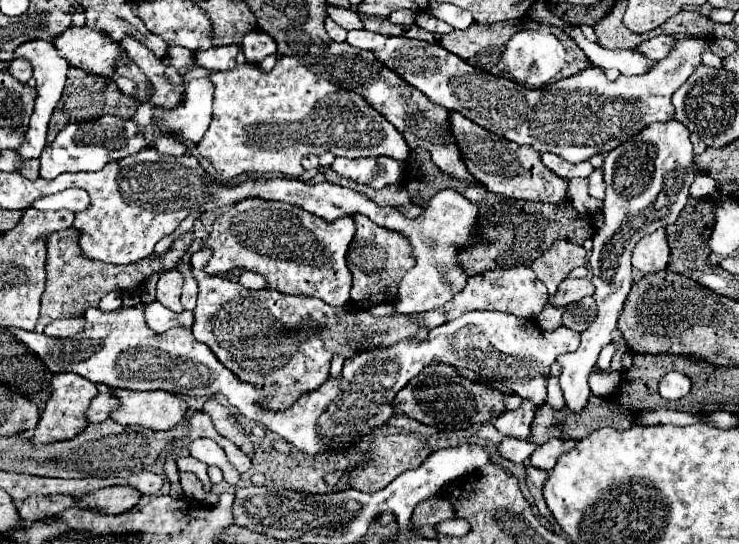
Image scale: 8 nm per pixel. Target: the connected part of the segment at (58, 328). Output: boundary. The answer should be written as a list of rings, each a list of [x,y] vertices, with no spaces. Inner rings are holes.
[[[72,317],[72,319],[56,319],[50,325],[46,325],[44,335],[48,337],[74,337],[76,333],[80,333],[84,327],[84,319],[82,317]]]

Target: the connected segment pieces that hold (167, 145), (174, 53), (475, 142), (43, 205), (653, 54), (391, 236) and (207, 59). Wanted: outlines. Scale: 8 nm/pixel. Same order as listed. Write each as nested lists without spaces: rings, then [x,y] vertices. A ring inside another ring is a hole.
[[[162,135],[162,137],[154,143],[154,147],[156,147],[160,153],[164,153],[164,155],[184,155],[184,153],[186,153],[184,141],[174,141],[174,137],[166,137],[166,135]]]
[[[168,47],[168,63],[176,69],[180,67],[192,67],[194,65],[194,53],[184,47]]]
[[[450,113],[450,125],[468,171],[492,193],[500,193],[510,199],[524,199],[524,201],[530,199],[530,201],[542,201],[542,203],[554,203],[554,205],[568,201],[568,181],[554,175],[540,161],[540,153],[536,149],[530,149],[528,145],[510,143],[482,129],[480,125],[472,123],[460,113]]]
[[[70,187],[59,193],[36,199],[30,207],[38,211],[56,211],[56,209],[70,209],[72,213],[84,211],[88,207],[88,193],[78,187]]]
[[[660,35],[660,37],[654,37],[650,41],[644,41],[634,51],[642,53],[650,61],[660,61],[670,53],[670,49],[672,49],[672,37],[670,35]]]
[[[354,215],[356,235],[350,243],[346,261],[352,271],[352,303],[360,309],[370,309],[380,303],[394,303],[398,295],[398,285],[408,269],[414,267],[414,255],[410,249],[410,241],[402,237],[402,233],[394,233],[390,229],[382,229],[374,225],[366,215]]]
[[[224,45],[224,47],[212,47],[208,51],[196,53],[196,65],[212,69],[212,71],[226,71],[234,69],[236,55],[240,51],[240,45]]]

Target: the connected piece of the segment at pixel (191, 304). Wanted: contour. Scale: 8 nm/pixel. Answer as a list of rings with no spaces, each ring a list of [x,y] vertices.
[[[178,263],[178,271],[182,273],[182,279],[184,279],[184,291],[182,291],[182,305],[186,309],[194,309],[196,307],[196,295],[198,295],[198,283],[194,281],[194,275],[192,275],[192,269],[190,269],[190,263]]]

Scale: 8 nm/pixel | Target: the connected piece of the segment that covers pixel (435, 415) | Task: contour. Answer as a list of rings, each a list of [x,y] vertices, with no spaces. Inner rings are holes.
[[[428,365],[398,391],[394,411],[436,429],[468,429],[472,423],[488,423],[490,417],[498,417],[506,407],[500,391],[462,377],[450,365]]]

